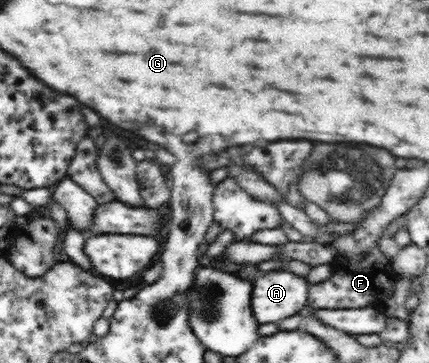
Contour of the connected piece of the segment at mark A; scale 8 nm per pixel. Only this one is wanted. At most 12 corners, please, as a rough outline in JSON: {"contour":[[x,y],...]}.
{"contour":[[277,270],[255,274],[253,316],[285,320],[307,307],[308,281]]}

